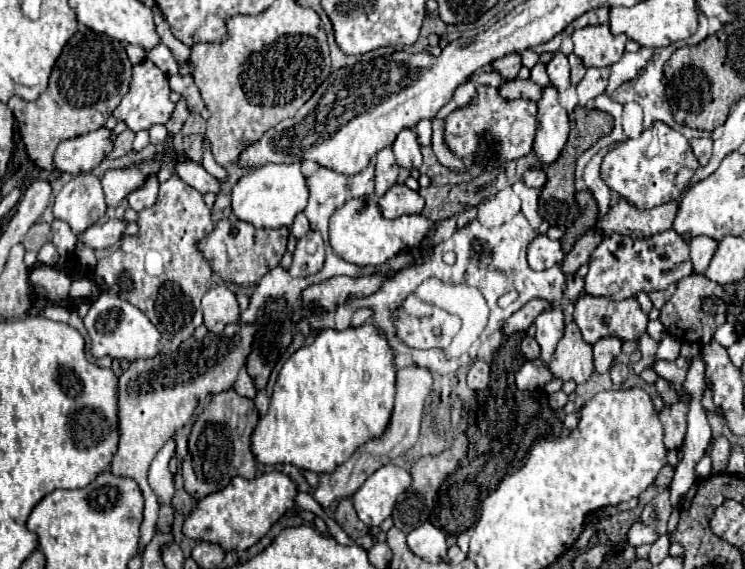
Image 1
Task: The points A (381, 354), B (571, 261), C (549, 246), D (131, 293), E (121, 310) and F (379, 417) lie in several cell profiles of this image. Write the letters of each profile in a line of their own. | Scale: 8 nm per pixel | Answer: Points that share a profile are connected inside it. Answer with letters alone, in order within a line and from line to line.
A F
B
C
D
E

